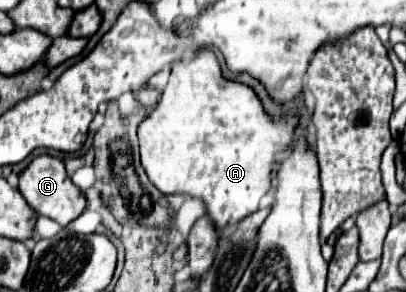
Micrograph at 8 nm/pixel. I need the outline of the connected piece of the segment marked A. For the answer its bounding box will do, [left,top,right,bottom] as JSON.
[138,49,296,231]

